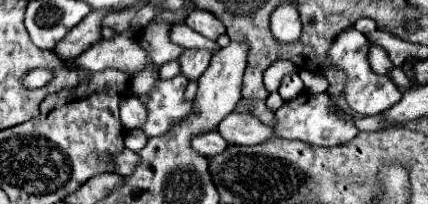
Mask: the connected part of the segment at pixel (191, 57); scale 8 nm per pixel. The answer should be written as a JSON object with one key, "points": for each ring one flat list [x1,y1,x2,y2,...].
{"points":[[184,50,184,54,178,58,180,66,182,66,182,74,188,80,198,80,204,74,204,70,208,68,210,58,212,58,212,54,208,50]]}

